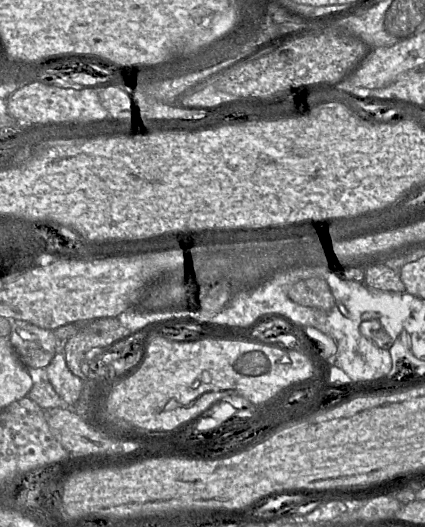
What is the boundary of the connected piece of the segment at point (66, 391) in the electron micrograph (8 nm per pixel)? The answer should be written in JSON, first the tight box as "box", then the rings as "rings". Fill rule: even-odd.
{"box":[46,343,85,406],"rings":[[[64,343],[61,345],[61,351],[55,354],[46,367],[46,373],[54,390],[69,406],[74,406],[81,397],[85,382],[69,369]]]}

